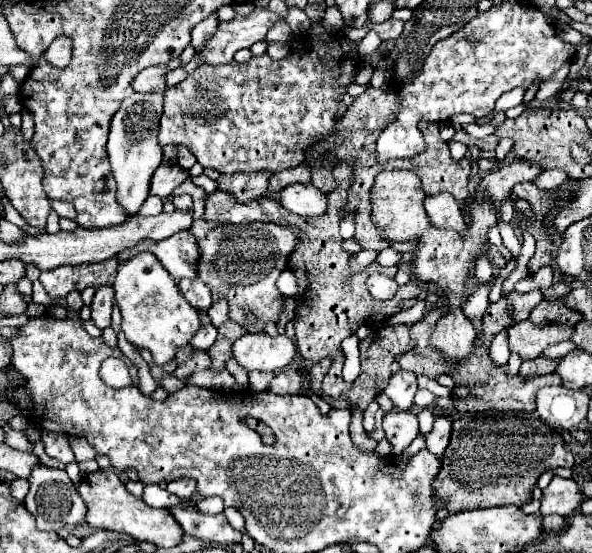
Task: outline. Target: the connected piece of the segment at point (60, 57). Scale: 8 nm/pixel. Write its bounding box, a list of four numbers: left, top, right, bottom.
[45,36,72,66]

